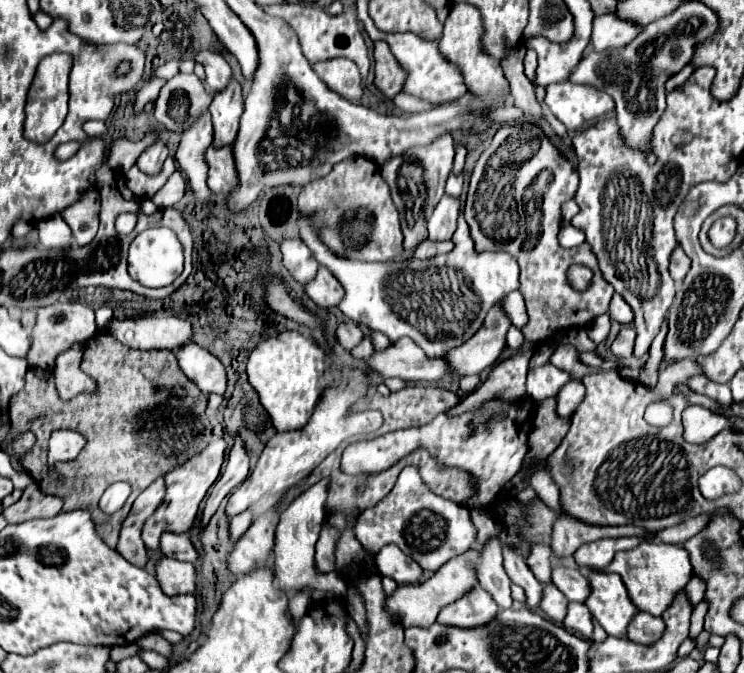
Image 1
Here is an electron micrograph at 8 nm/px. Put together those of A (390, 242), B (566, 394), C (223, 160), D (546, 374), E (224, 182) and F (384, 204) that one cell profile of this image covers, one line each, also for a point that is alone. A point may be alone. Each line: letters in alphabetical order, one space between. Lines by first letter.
A F
B
C E
D

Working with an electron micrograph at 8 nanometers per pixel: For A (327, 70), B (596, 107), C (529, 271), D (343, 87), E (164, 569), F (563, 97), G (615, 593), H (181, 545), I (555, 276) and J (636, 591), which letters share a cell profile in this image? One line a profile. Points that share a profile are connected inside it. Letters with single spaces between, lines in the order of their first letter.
A D
B F
C I
E
G
H
J

